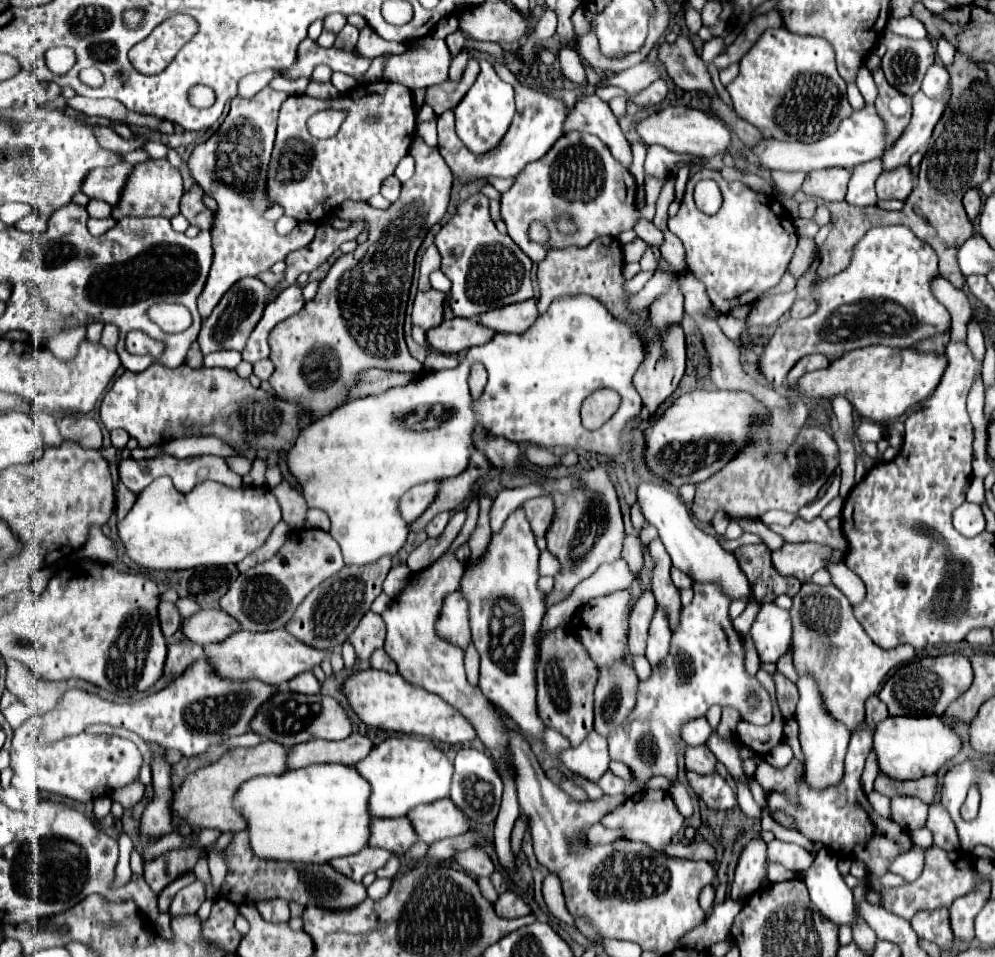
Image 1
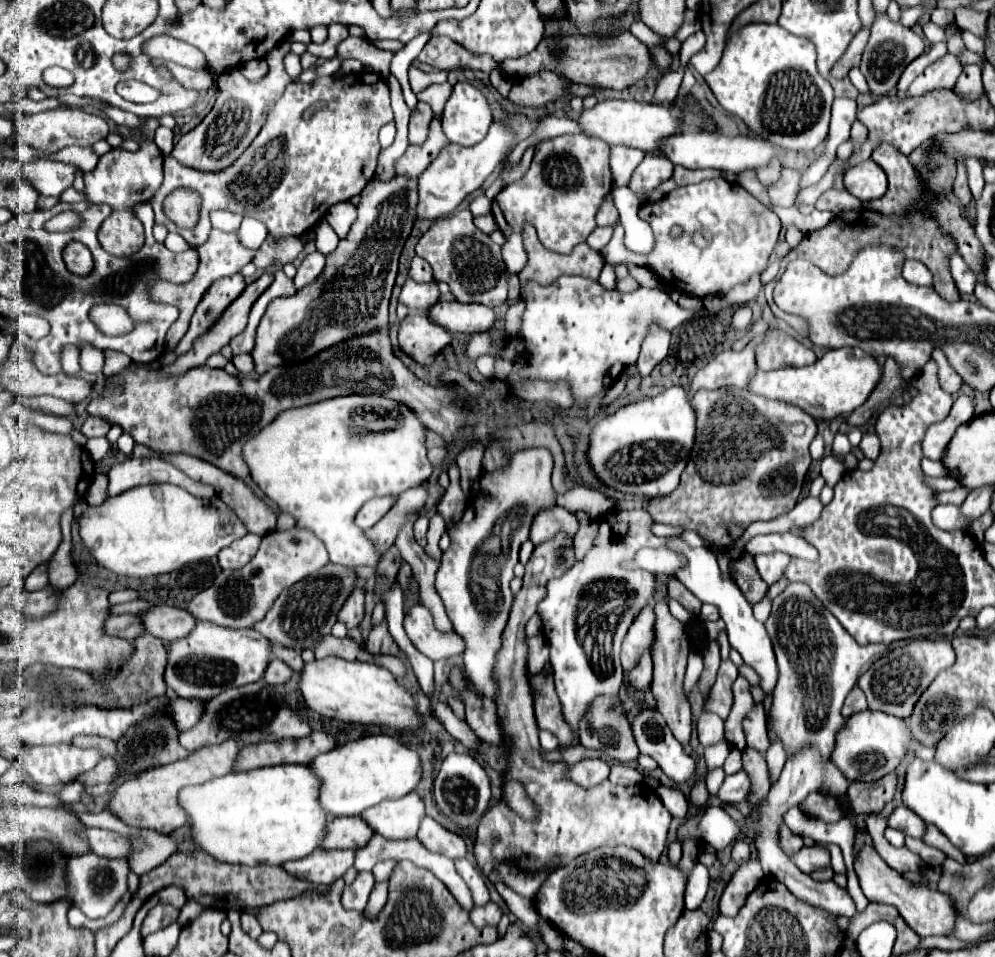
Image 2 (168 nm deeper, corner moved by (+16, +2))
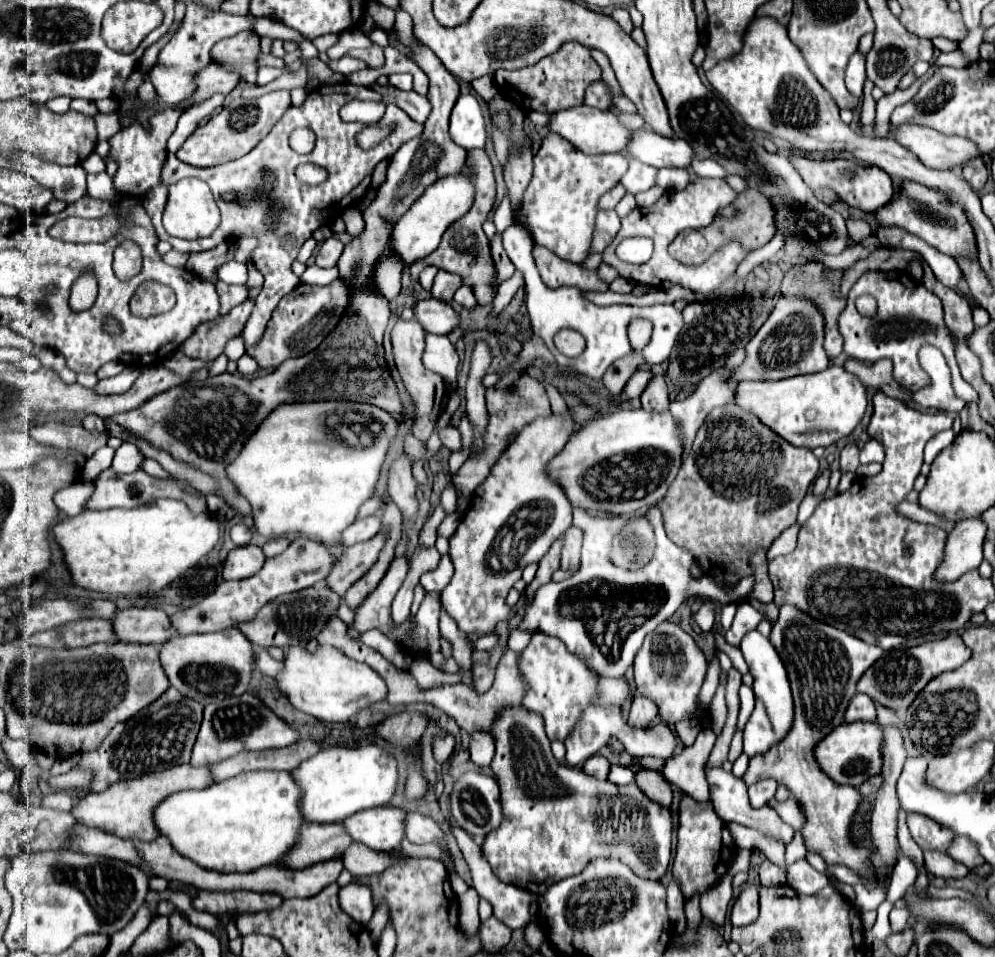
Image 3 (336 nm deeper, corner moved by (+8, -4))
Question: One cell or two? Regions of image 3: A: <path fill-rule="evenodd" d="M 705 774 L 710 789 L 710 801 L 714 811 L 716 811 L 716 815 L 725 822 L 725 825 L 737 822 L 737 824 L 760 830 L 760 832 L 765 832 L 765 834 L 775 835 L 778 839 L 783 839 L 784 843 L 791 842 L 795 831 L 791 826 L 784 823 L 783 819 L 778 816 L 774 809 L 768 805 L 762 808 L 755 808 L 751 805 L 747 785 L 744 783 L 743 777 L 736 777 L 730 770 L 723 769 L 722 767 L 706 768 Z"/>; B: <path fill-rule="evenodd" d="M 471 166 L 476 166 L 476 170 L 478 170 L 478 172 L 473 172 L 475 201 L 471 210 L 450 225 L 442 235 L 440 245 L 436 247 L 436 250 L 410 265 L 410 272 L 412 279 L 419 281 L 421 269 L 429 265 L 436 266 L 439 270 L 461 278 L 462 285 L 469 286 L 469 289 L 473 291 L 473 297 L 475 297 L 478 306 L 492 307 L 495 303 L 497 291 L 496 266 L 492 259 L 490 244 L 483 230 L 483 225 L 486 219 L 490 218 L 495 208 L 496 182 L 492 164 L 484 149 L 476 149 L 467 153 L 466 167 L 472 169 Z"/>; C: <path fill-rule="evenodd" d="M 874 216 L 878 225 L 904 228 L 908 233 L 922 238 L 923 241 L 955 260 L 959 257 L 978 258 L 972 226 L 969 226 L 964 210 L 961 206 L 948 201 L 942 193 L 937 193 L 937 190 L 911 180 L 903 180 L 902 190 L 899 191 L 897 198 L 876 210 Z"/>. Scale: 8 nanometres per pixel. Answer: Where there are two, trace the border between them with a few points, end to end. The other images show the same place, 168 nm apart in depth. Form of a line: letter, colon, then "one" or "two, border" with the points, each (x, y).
A: one
B: one
C: one

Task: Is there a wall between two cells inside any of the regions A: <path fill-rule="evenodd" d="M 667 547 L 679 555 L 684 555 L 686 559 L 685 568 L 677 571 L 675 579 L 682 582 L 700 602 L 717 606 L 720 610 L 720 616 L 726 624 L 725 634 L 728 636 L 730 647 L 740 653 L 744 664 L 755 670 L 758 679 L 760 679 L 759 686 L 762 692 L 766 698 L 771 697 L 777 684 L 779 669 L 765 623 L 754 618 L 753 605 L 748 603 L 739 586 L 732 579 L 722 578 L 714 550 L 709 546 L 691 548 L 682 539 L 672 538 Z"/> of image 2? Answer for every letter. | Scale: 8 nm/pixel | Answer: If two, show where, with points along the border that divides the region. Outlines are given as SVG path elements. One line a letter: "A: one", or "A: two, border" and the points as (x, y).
A: one

